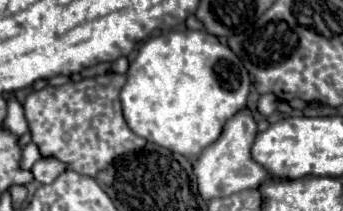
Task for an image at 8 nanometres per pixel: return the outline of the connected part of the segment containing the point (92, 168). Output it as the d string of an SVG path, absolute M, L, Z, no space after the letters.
M107 72L103 76L83 78L65 86L45 86L43 90L31 92L23 106L31 142L37 144L41 158L57 158L67 164L67 170L95 178L115 158L145 148L147 140L127 126L121 112L119 92L125 80L125 74Z

